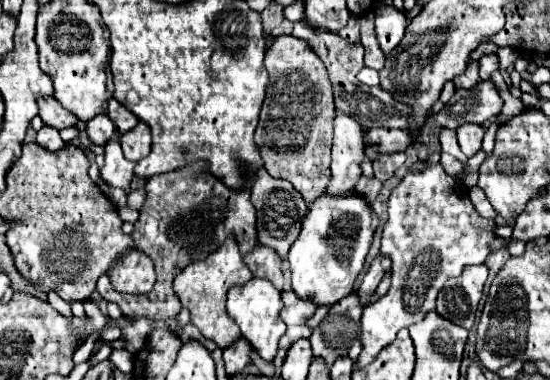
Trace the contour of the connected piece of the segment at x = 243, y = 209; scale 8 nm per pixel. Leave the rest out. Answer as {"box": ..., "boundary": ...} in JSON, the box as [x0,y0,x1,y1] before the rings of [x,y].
{"box":[98,163,258,319],"boundary":[[[198,163],[196,167],[192,165],[186,171],[170,171],[170,173],[162,173],[162,175],[152,175],[146,181],[146,201],[142,205],[142,215],[138,217],[138,221],[134,223],[134,231],[132,231],[132,241],[134,241],[134,249],[146,253],[156,267],[156,283],[152,293],[148,295],[128,295],[128,293],[118,293],[116,289],[112,289],[110,283],[110,275],[102,275],[98,279],[98,293],[106,299],[106,301],[114,301],[120,305],[122,313],[130,319],[136,317],[152,317],[152,319],[166,319],[166,317],[174,317],[180,313],[180,299],[176,297],[172,283],[174,277],[190,263],[196,259],[206,257],[208,253],[212,253],[214,249],[218,249],[218,245],[222,245],[222,239],[226,239],[230,233],[236,235],[236,241],[240,245],[240,253],[246,255],[250,253],[250,249],[258,243],[256,241],[256,211],[254,205],[250,203],[250,181],[246,181],[246,185],[240,191],[232,191],[230,187],[226,187],[222,181],[218,181],[214,175],[210,173],[198,173]]]}

